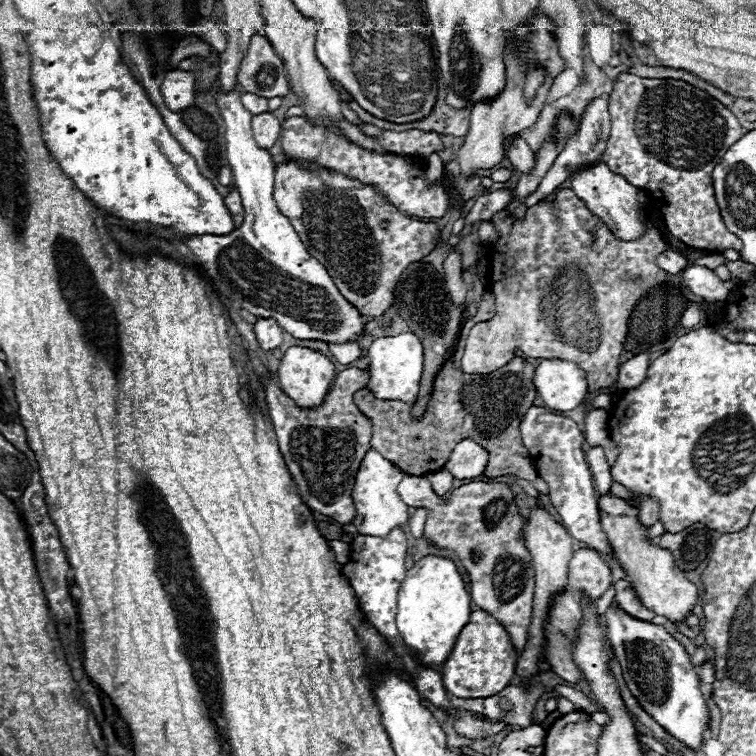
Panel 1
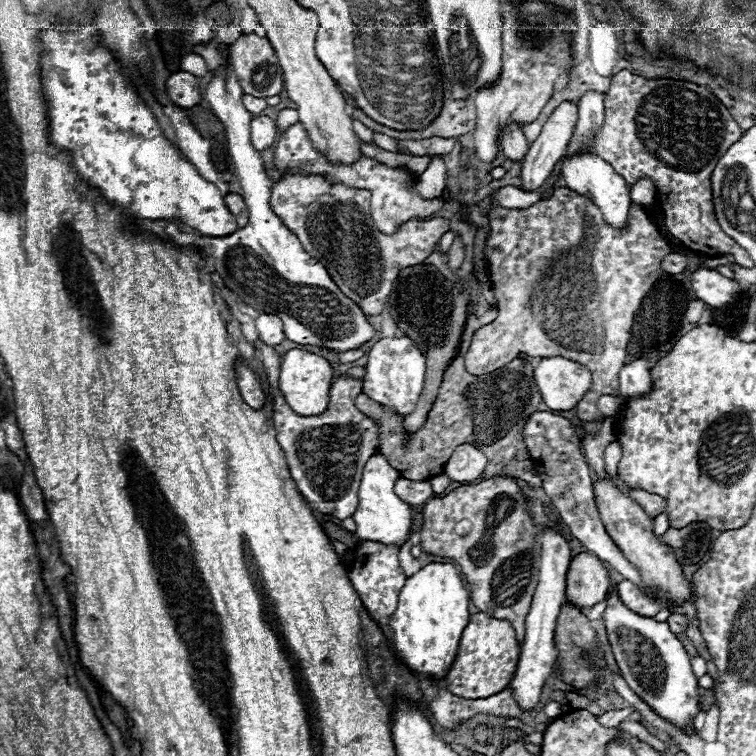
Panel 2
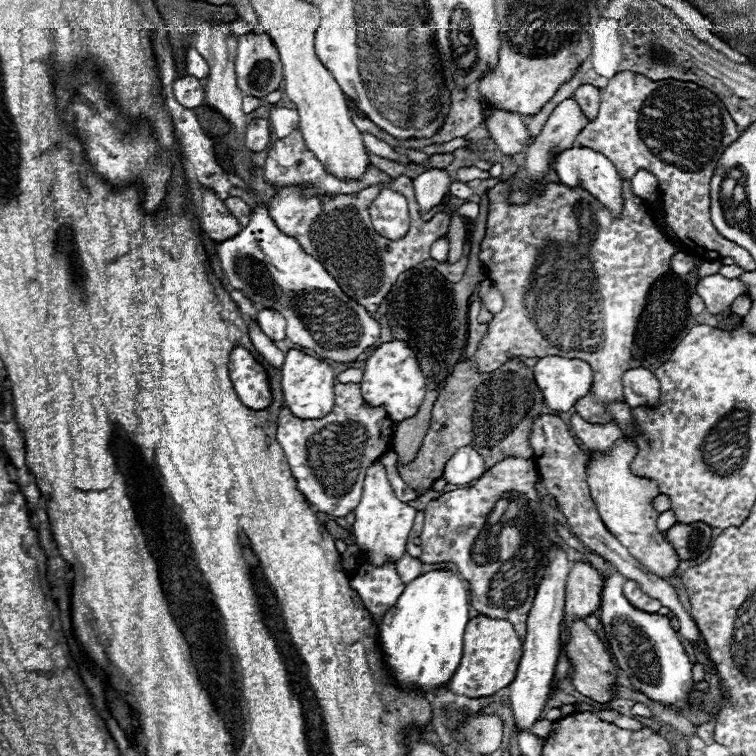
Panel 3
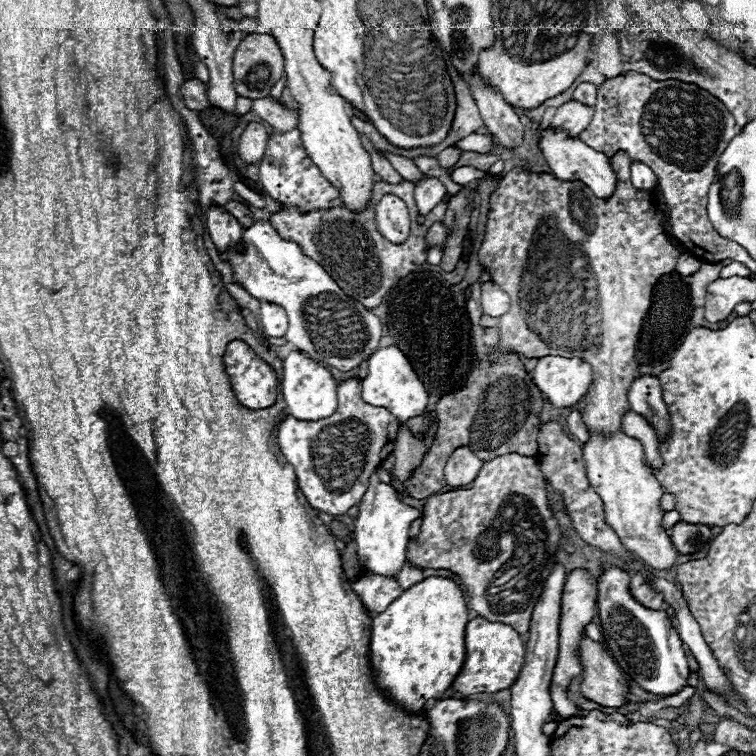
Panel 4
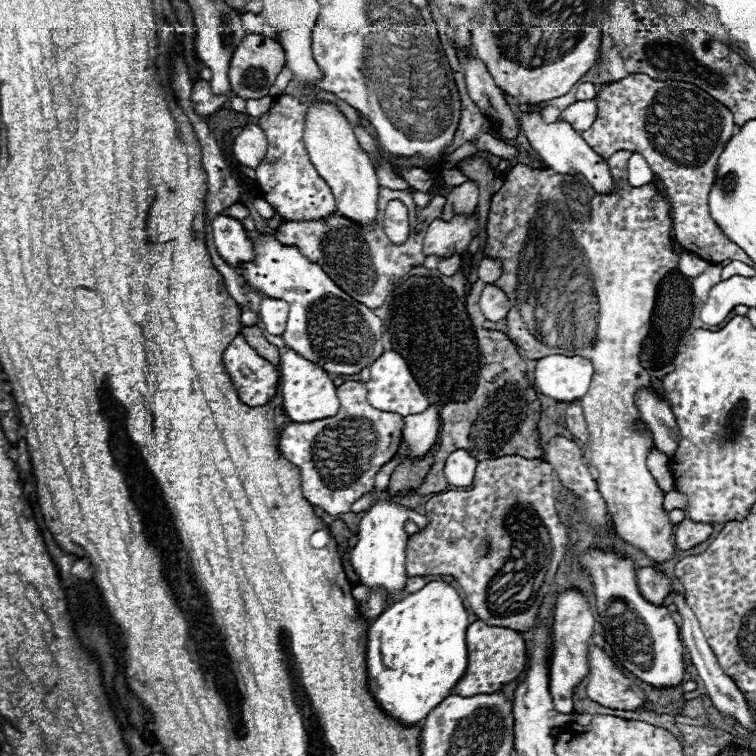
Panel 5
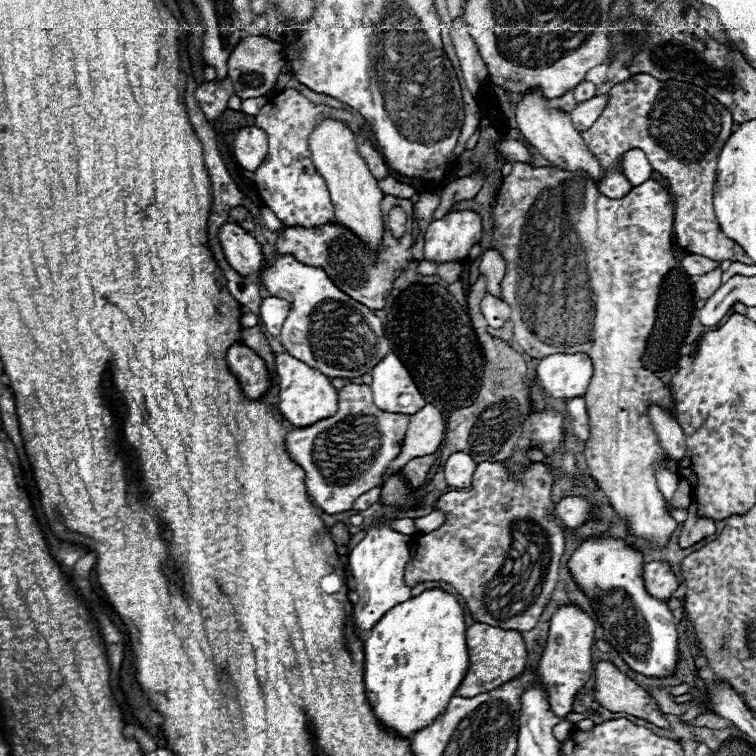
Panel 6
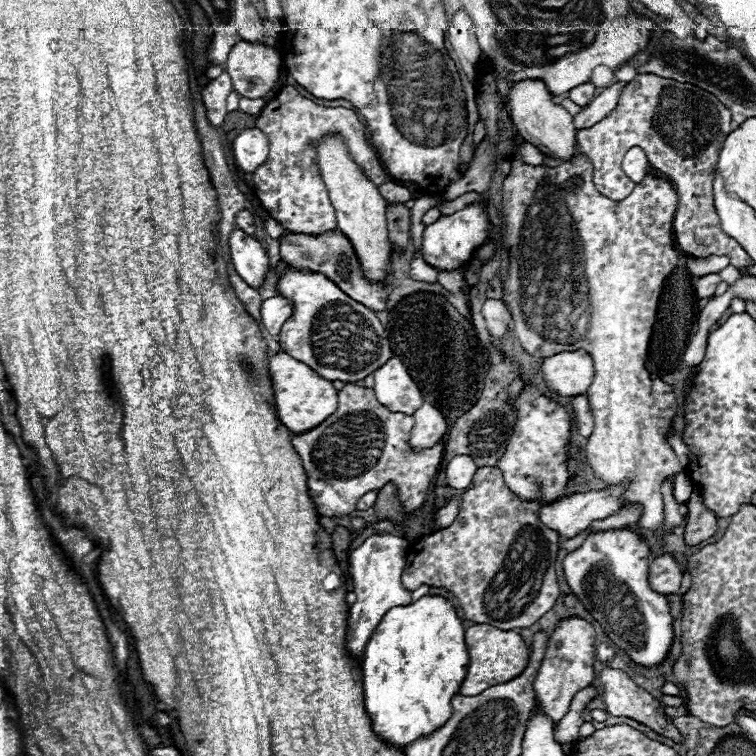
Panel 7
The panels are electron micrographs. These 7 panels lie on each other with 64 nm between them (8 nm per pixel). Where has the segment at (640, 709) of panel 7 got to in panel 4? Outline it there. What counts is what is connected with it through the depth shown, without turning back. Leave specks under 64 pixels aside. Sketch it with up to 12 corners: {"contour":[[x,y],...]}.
{"contour":[[584,636],[582,696],[628,704],[626,678],[602,644]]}

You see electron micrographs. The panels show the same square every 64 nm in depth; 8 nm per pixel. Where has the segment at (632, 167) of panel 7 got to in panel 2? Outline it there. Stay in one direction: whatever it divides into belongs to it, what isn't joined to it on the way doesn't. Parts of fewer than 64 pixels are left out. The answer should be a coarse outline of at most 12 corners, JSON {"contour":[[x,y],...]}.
{"contour":[[650,178],[630,186],[638,204],[656,202],[656,186]]}

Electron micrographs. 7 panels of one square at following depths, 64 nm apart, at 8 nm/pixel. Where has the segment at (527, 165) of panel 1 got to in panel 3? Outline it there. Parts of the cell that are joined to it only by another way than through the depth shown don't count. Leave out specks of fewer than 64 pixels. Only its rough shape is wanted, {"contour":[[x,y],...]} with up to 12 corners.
{"contour":[[484,106],[484,124],[504,154],[524,150],[518,114]]}

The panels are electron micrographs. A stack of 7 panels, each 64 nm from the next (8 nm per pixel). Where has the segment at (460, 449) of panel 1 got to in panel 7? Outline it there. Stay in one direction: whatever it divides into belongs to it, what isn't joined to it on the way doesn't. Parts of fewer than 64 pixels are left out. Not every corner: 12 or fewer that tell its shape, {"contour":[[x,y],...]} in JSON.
{"contour":[[454,456],[446,466],[446,484],[464,490],[478,466],[470,456]]}

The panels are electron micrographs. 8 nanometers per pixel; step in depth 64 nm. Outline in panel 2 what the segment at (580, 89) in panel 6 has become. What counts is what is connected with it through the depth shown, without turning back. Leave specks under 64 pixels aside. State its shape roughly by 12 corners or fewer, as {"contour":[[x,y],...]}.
{"contour":[[586,92],[566,154],[592,150],[584,140],[604,122],[604,96]]}

